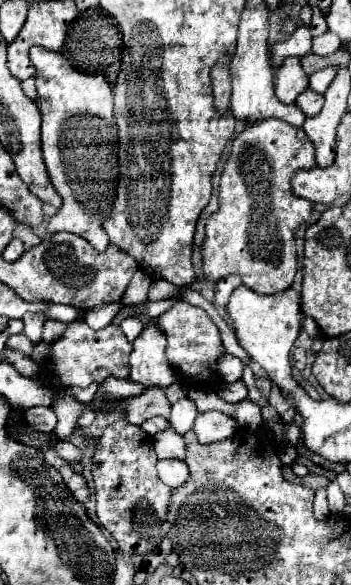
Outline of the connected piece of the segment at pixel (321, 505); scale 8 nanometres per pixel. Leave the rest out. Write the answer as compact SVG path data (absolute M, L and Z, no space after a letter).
M320 488L316 492L316 500L314 500L314 512L316 512L318 520L326 520L330 516L328 502L324 498L326 498L326 488Z

